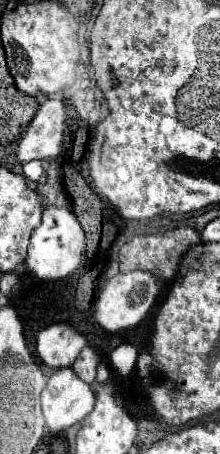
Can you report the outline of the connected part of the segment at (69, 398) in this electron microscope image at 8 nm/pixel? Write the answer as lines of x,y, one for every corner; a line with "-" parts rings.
56,369
42,391
42,411
50,433
62,433
64,429
80,423
94,407
94,393
74,369

